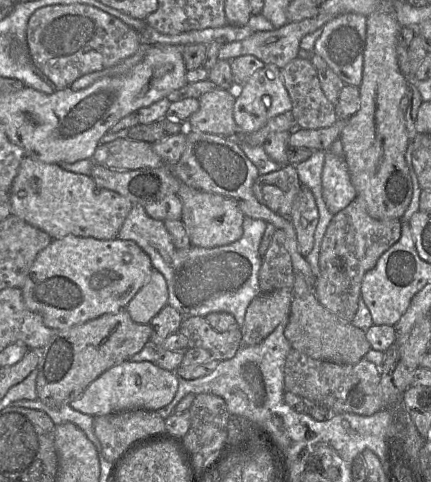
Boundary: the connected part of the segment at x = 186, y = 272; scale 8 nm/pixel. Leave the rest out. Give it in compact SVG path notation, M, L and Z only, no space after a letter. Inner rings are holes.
M134 205L119 230L117 238L132 240L150 257L152 266L165 278L168 302L182 318L205 317L212 312L227 312L241 327L250 302L260 293L259 270L262 256L258 248L268 223L261 219L245 217L242 237L228 245L187 249L175 247L171 235L161 220L148 216L141 205Z

